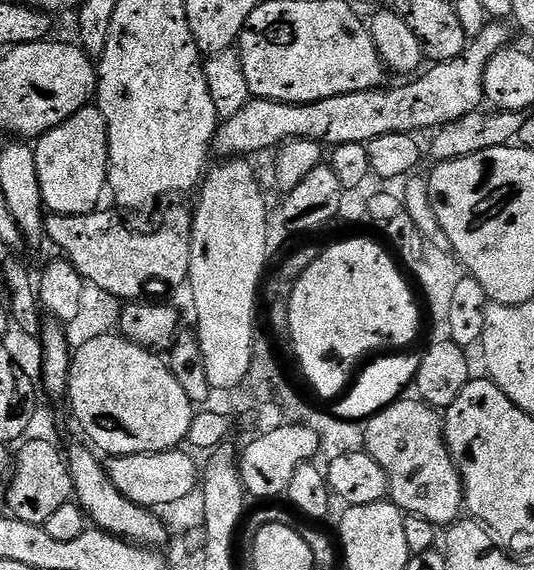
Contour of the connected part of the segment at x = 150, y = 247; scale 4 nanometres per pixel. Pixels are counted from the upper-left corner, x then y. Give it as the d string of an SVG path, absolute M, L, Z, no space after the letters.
M170 208L162 216L162 225L155 232L134 232L117 211L95 210L77 216L45 217L45 239L63 252L68 264L87 285L106 291L119 302L138 302L153 284L166 284L170 276L178 284L190 279L190 229L194 226L191 209Z

